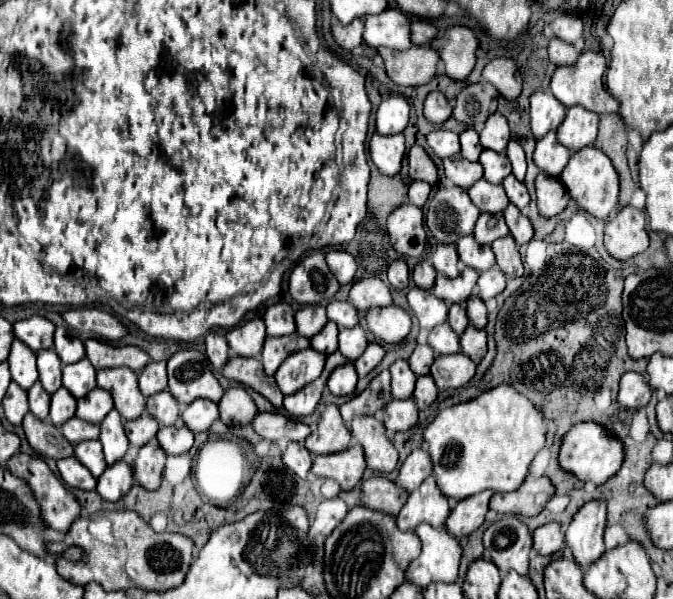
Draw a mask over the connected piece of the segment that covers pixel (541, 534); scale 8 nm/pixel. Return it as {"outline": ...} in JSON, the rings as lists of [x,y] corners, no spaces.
{"outline":[[[548,523],[532,533],[534,551],[540,555],[556,555],[564,547],[564,535],[558,523]]]}

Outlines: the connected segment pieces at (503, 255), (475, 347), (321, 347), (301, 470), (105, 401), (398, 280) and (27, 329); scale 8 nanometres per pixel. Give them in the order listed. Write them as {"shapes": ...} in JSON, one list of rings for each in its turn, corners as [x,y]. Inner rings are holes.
{"shapes":[[[[510,235],[504,237],[504,239],[494,241],[492,251],[496,255],[496,265],[500,267],[500,271],[506,277],[522,277],[524,267],[522,267],[522,261],[520,261],[518,245],[514,243],[514,239]]],[[[468,325],[464,335],[460,337],[460,347],[466,357],[470,357],[474,363],[480,363],[482,357],[486,355],[486,331]]],[[[330,321],[322,327],[320,333],[316,333],[314,337],[310,337],[310,347],[318,353],[330,355],[338,349],[338,327],[330,325]]],[[[288,443],[286,451],[282,453],[284,467],[302,479],[306,479],[310,471],[310,461],[312,461],[312,455],[306,453],[306,447],[302,443]]],[[[92,389],[90,395],[78,399],[78,411],[76,411],[76,417],[86,421],[86,423],[92,423],[92,425],[100,425],[102,419],[114,409],[112,401],[110,401],[110,393],[102,391],[102,389]]],[[[396,259],[388,267],[388,281],[394,289],[406,289],[408,287],[408,267],[402,259]]],[[[30,317],[14,323],[14,335],[34,353],[38,353],[54,345],[54,323],[44,317]]]]}

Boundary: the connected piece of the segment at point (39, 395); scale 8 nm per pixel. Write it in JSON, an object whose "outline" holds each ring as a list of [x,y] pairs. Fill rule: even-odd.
{"outline":[[[36,381],[32,385],[32,389],[28,391],[28,405],[30,405],[30,413],[34,417],[38,417],[40,421],[48,419],[48,407],[50,407],[50,395],[46,395],[46,391],[42,389],[40,381]]]}

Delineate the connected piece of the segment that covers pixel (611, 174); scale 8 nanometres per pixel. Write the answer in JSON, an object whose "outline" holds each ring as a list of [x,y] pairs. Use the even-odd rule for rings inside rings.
{"outline":[[[586,147],[576,151],[568,165],[564,167],[562,175],[560,175],[562,185],[566,187],[566,191],[570,193],[570,199],[584,211],[588,211],[592,217],[606,221],[610,215],[616,213],[618,209],[618,191],[620,191],[620,181],[618,181],[618,173],[612,165],[612,161],[596,147]]]}

